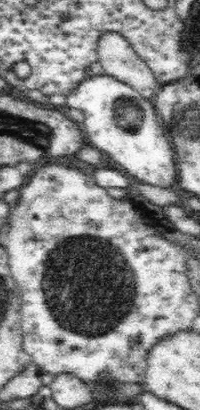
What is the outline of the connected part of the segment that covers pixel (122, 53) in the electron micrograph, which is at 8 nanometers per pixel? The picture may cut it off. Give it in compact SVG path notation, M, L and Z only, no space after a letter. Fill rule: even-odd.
M105 30L99 34L97 40L96 60L101 63L105 73L126 82L133 86L135 90L143 96L151 99L161 87L161 82L157 80L155 73L148 67L148 64L134 51L134 46L123 34L111 30Z

